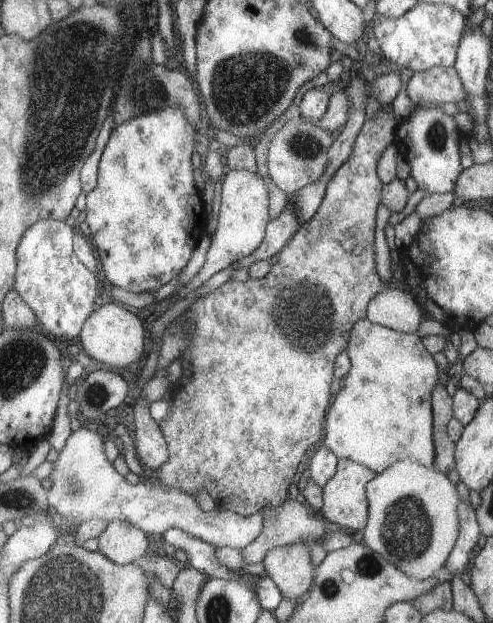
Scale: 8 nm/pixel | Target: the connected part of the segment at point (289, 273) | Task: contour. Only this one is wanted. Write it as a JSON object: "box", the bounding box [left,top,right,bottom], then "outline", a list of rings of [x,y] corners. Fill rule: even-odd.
{"box":[155,103,406,517],"outline":[[[391,103],[386,105],[387,108],[383,108],[383,105],[379,106],[374,118],[363,120],[363,125],[359,128],[357,137],[353,142],[351,154],[334,171],[325,188],[321,204],[319,204],[313,216],[307,222],[299,225],[293,237],[287,240],[285,246],[277,252],[277,262],[270,266],[269,272],[259,280],[248,279],[244,282],[234,279],[229,280],[226,284],[219,286],[217,290],[213,290],[211,294],[199,298],[189,308],[189,312],[185,312],[181,316],[187,322],[195,324],[195,328],[193,328],[193,340],[191,340],[189,350],[185,350],[181,358],[177,358],[179,364],[181,364],[182,375],[177,382],[179,388],[174,390],[174,396],[171,398],[169,418],[165,418],[159,424],[169,448],[169,460],[165,464],[161,464],[161,468],[155,470],[157,480],[163,486],[179,488],[179,490],[191,495],[195,495],[203,489],[210,494],[216,503],[216,508],[221,512],[235,512],[243,517],[262,511],[265,507],[279,508],[283,504],[283,500],[287,496],[287,488],[293,482],[293,476],[297,472],[297,464],[301,462],[301,458],[304,458],[305,450],[321,438],[321,428],[323,428],[323,420],[326,420],[326,413],[329,411],[329,398],[331,398],[331,394],[329,394],[329,384],[331,384],[331,378],[333,378],[331,370],[334,370],[337,357],[347,346],[347,338],[350,338],[349,328],[353,328],[361,318],[365,318],[365,306],[377,292],[381,292],[385,288],[401,290],[406,288],[403,278],[399,281],[393,278],[393,280],[390,279],[388,282],[379,284],[381,280],[375,272],[373,246],[371,246],[373,244],[373,226],[375,226],[375,208],[379,204],[379,194],[382,194],[382,192],[379,192],[379,190],[382,190],[381,182],[377,180],[375,166],[377,166],[377,160],[383,154],[383,150],[391,142],[393,128],[395,128]]]}

